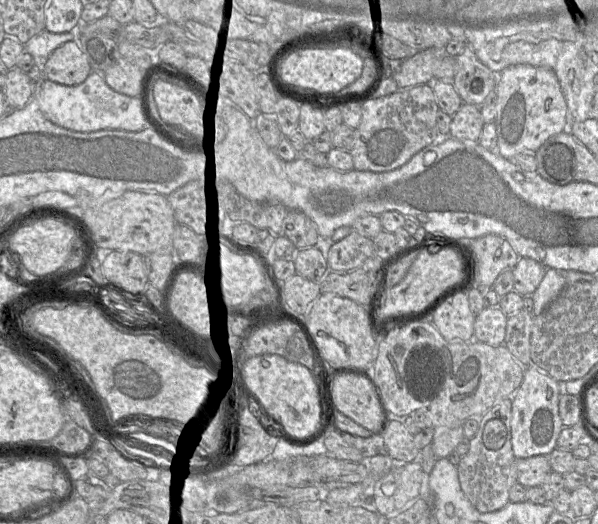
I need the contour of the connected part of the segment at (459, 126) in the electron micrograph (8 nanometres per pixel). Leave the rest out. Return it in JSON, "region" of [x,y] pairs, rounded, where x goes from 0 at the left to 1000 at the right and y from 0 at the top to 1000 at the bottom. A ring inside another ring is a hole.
{"region":[[[773,198],[756,221],[751,261],[768,269],[799,269],[809,237],[799,202]]]}

